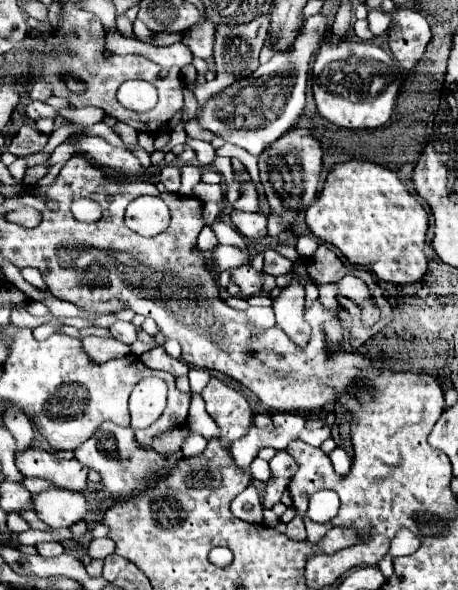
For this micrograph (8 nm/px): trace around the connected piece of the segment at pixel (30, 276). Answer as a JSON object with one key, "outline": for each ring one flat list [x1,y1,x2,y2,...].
{"outline":[[24,268,21,271,21,274,27,282,32,284,33,286,35,286,39,290,44,291,44,292,48,291,48,288,43,280,41,274,37,269]]}

